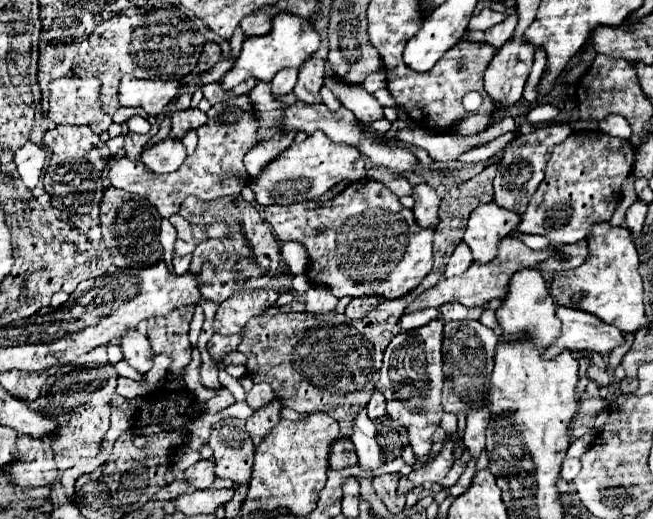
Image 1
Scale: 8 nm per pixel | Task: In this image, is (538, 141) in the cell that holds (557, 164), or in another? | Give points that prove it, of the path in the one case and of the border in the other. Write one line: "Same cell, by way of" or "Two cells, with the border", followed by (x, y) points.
Two cells, with the border (521, 216), (526, 212), (528, 203), (530, 203), (534, 193), (539, 189), (540, 183), (544, 180), (545, 168), (555, 146), (565, 141), (574, 129)

